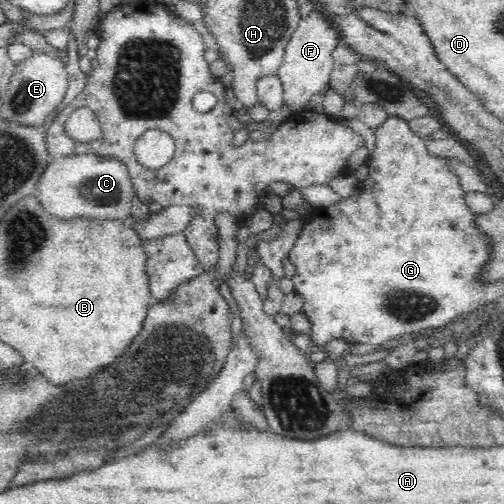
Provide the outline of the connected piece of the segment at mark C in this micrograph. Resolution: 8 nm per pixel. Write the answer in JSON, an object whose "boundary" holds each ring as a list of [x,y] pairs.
{"boundary":[[[96,154],[53,155],[36,194],[42,207],[58,218],[129,221],[133,207],[133,184],[122,161]]]}

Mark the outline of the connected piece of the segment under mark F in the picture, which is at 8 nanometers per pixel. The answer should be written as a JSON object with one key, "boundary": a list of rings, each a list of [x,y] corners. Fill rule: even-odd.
{"boundary":[[[312,9],[298,23],[298,28],[286,44],[282,66],[277,72],[284,89],[284,102],[290,105],[292,112],[307,110],[310,98],[314,94],[322,94],[328,86],[335,65],[333,52],[340,41],[340,34],[324,12]]]}

